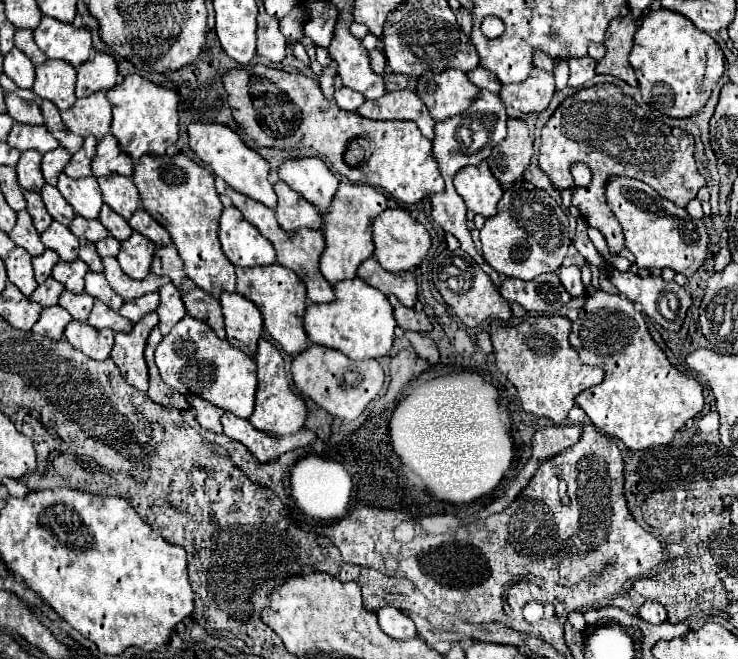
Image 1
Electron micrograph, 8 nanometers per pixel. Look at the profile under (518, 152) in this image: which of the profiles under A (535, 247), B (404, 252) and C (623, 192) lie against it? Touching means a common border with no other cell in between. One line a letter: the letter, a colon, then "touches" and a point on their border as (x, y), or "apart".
A: touches (513, 183)
B: apart
C: apart

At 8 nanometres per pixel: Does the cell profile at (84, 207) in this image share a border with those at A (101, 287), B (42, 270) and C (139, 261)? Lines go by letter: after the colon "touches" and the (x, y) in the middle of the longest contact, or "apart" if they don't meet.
A: apart
B: apart
C: apart

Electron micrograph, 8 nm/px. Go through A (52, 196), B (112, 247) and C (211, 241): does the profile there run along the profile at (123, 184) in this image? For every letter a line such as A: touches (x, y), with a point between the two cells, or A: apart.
A: apart
B: apart
C: touches (137, 190)

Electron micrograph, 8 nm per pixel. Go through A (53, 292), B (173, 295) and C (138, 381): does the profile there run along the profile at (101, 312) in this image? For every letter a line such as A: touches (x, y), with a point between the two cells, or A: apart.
A: apart
B: apart
C: touches (125, 332)

